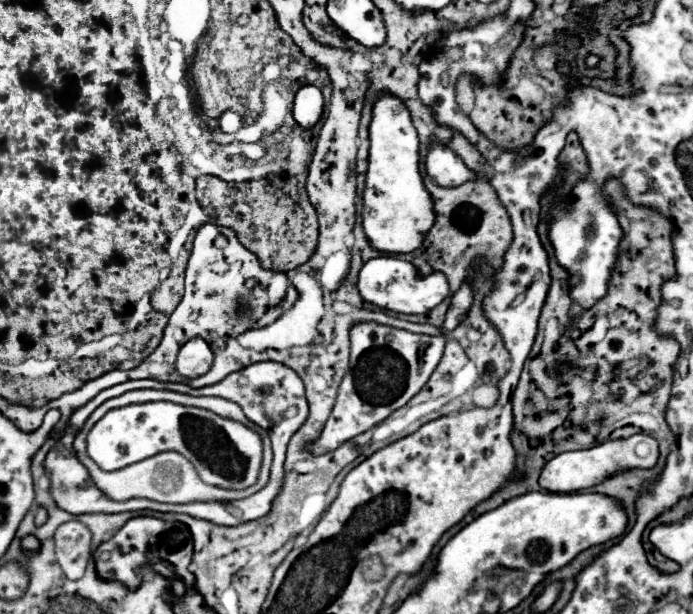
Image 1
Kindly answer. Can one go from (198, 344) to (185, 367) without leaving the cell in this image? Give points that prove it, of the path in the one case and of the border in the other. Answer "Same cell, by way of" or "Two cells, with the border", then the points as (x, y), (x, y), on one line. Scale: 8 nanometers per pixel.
Same cell, by way of (198, 357)

